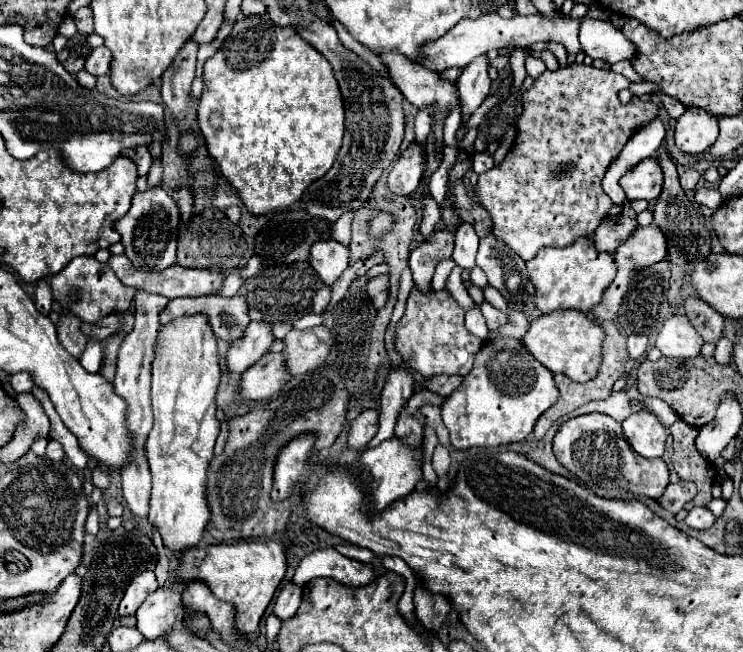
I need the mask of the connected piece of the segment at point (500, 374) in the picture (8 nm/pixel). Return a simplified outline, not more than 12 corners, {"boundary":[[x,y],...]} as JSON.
{"boundary":[[492,339],[446,397],[452,445],[522,443],[558,401],[520,339]]}

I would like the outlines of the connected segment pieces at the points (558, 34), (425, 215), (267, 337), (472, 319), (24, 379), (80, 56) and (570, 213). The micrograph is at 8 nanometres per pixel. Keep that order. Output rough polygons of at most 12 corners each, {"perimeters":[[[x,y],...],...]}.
{"perimeters":[[[498,13],[464,19],[424,45],[432,71],[464,67],[490,49],[562,43],[582,53],[582,17]],[[426,193],[420,197],[424,239],[440,221],[440,207]],[[250,321],[230,343],[226,369],[244,373],[266,353],[274,335],[268,323]],[[480,309],[466,313],[470,333],[488,339],[488,327]],[[28,371],[12,375],[16,393],[32,391],[34,383]],[[76,35],[58,53],[64,69],[74,75],[84,69],[90,49]],[[582,63],[522,93],[514,147],[478,177],[524,261],[590,237],[602,177],[654,101]]]}

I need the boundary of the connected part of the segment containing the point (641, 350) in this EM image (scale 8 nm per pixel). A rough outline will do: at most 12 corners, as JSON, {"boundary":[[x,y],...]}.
{"boundary":[[630,335],[628,359],[638,361],[648,349],[648,337]]}

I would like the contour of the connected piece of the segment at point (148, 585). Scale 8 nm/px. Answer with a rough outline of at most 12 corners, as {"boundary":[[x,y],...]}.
{"boundary":[[144,571],[128,585],[120,615],[134,615],[158,589],[154,571]]}

